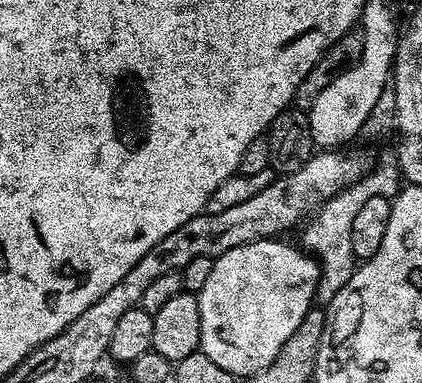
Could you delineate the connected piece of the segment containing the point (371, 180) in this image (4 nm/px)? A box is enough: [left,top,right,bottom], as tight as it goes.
[302,163,402,305]

